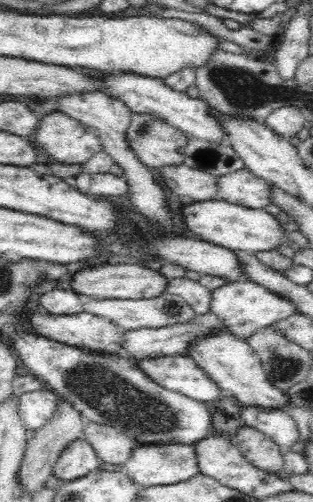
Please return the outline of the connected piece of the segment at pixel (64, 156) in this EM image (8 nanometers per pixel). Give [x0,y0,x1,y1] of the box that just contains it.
[30,111,102,164]

